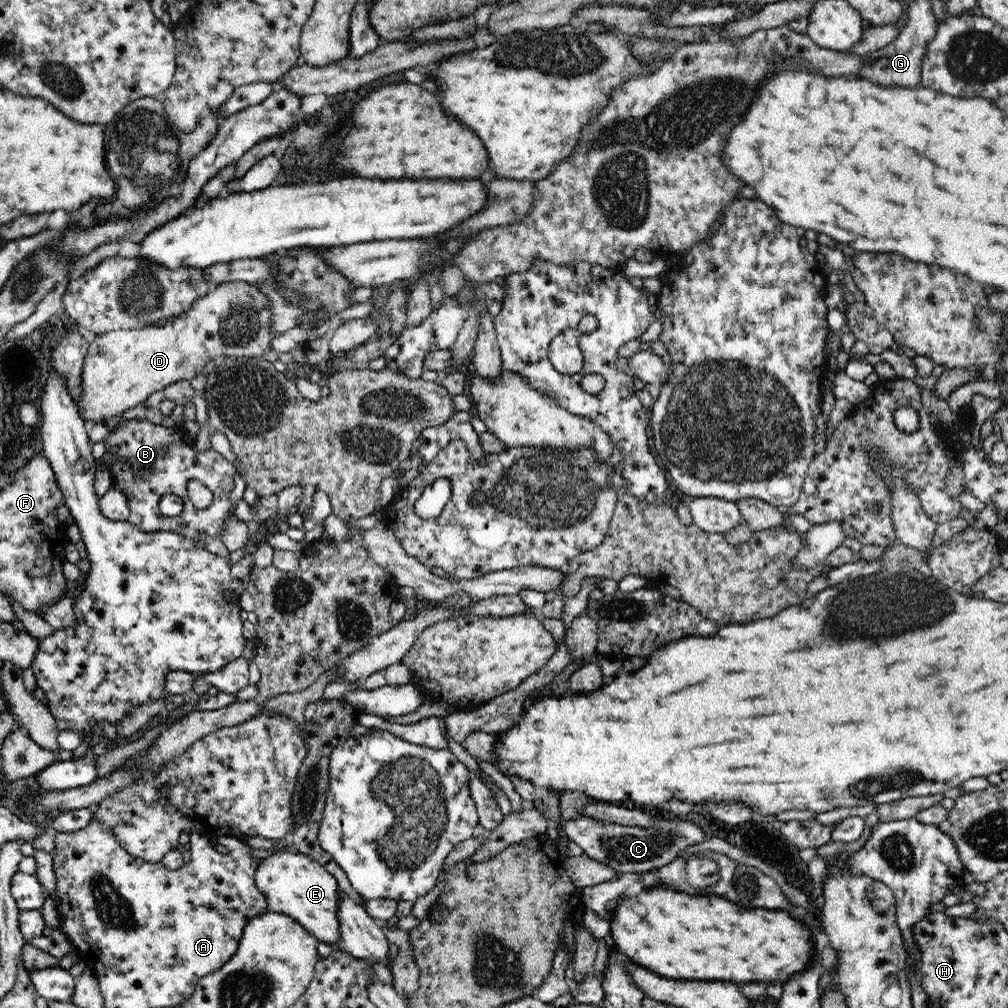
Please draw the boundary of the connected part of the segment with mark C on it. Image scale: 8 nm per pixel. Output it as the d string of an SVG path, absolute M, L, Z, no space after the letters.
M578 814L575 818L562 821L566 836L584 849L588 859L602 863L620 872L646 872L650 869L658 870L680 857L680 852L696 842L706 840L706 835L692 821L684 817L674 819L658 819L656 828L640 828L639 826L624 826L610 821L603 821L594 817Z

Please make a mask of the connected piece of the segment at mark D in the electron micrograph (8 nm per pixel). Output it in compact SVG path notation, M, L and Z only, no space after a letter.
M232 281L214 286L206 296L202 296L188 311L167 322L141 329L126 329L103 332L89 343L83 362L80 382L80 400L77 407L86 426L106 422L121 415L128 408L139 406L150 394L164 390L166 386L179 381L191 381L202 373L210 362L222 357L262 357L270 350L272 338L278 333L270 329L272 316L269 300L256 285L245 281Z

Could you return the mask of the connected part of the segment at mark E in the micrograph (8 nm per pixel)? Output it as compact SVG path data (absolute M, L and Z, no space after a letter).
M274 846L274 854L263 859L255 872L255 885L267 901L268 911L292 917L316 940L334 948L340 944L339 900L342 893L338 881L326 868L300 852Z

